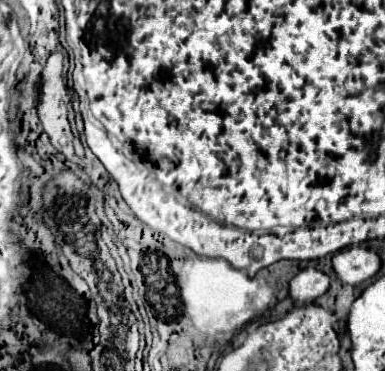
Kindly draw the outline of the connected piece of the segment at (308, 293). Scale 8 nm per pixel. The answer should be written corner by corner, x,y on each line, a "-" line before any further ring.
306,267
302,269
292,281
290,281
290,295
298,303
314,301
316,297
324,295
330,287
330,275
316,269
316,267

